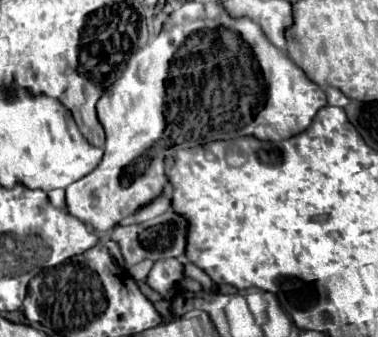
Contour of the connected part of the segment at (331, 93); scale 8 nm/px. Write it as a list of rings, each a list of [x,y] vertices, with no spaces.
[[[329,87],[329,89],[325,89],[325,93],[327,93],[327,101],[329,101],[329,105],[337,105],[337,107],[345,107],[347,103],[349,103],[349,99],[341,93],[341,91],[337,91],[337,89],[333,89],[333,87]]]

